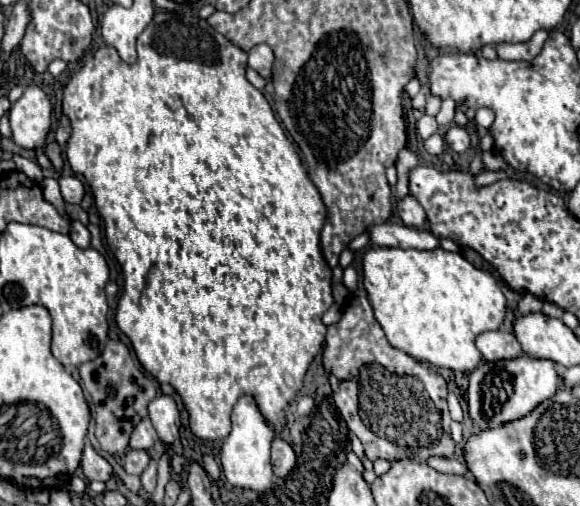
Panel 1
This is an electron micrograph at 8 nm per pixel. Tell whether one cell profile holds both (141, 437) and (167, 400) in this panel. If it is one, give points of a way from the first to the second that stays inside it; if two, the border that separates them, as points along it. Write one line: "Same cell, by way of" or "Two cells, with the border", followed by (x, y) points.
Two cells, with the border (148, 416), (151, 420), (151, 423), (153, 424), (153, 427), (155, 428), (155, 431), (157, 432), (159, 442)

